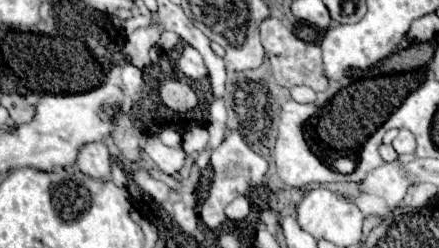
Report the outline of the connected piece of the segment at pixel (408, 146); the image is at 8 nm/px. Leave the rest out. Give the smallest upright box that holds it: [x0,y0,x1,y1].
[393,129,415,155]

